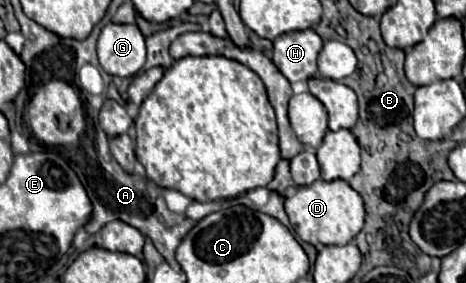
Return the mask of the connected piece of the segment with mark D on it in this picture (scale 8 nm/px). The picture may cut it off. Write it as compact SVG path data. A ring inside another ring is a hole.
M314 181L308 187L298 187L292 197L284 201L290 225L296 235L310 243L318 245L346 245L350 243L364 225L364 201L346 181Z

